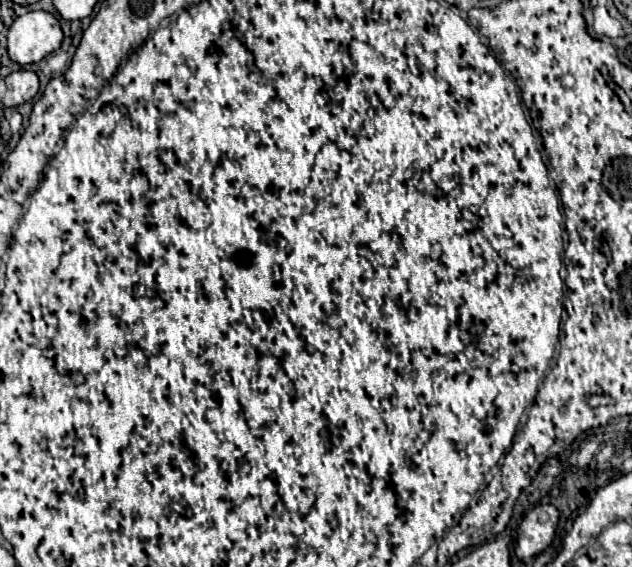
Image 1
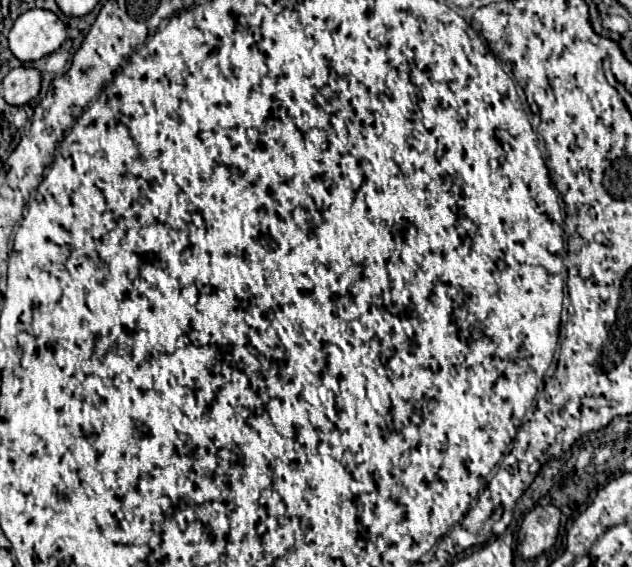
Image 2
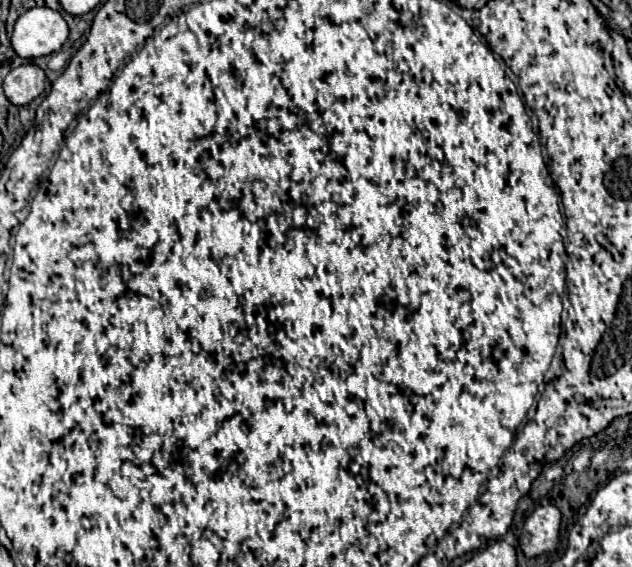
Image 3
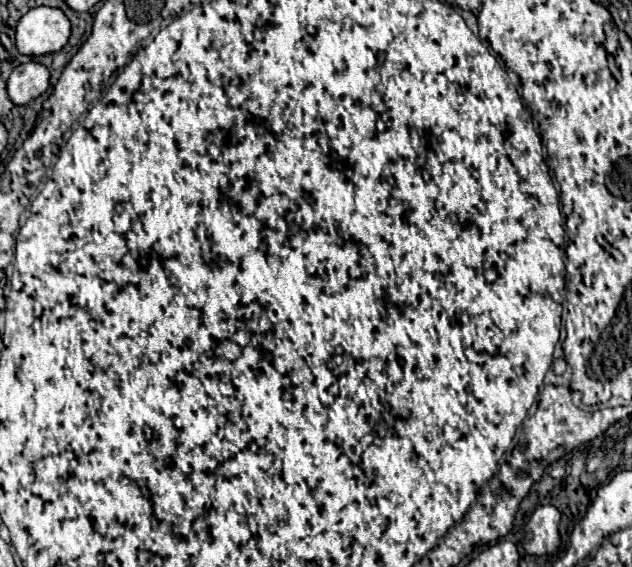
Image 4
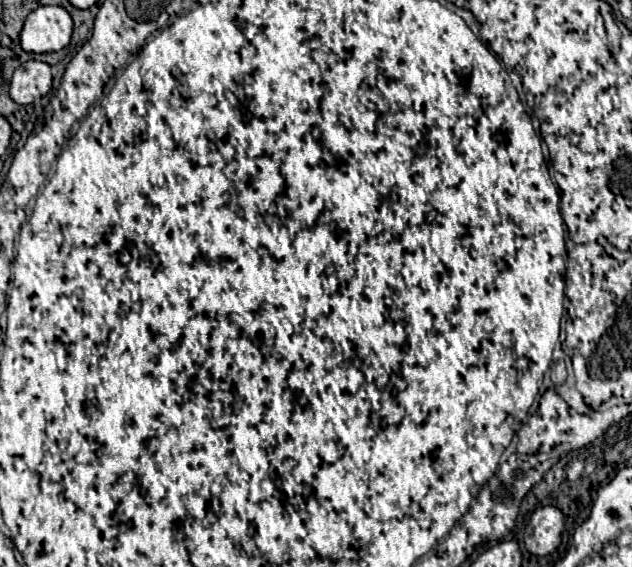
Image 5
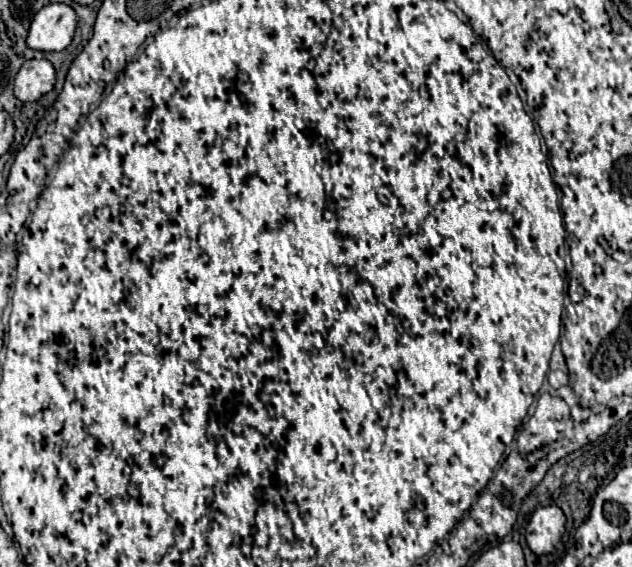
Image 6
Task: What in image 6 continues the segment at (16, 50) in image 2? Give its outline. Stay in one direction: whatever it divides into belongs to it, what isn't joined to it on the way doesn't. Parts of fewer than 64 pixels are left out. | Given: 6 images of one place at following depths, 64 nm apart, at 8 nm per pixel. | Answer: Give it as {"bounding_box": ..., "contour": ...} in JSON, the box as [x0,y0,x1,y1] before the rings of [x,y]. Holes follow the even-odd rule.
{"bounding_box":[26,4,76,50],"contour":[[[48,4],[40,12],[34,14],[26,46],[32,50],[64,50],[74,36],[76,14],[66,4]]]}

